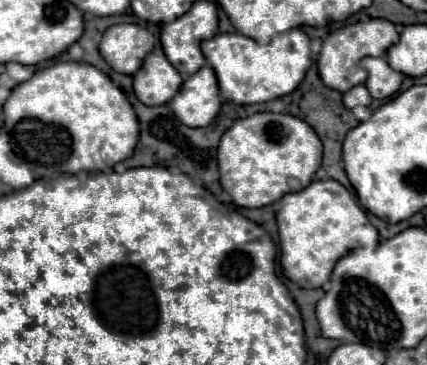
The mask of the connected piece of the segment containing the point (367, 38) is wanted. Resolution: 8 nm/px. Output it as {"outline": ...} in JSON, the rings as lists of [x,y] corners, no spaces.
{"outline":[[[377,18],[367,20],[367,22],[349,24],[341,30],[331,32],[325,38],[319,58],[317,58],[317,68],[319,68],[319,76],[321,76],[323,84],[337,92],[347,92],[349,88],[363,84],[367,80],[367,72],[361,66],[361,60],[365,56],[385,56],[389,46],[397,44],[397,40],[399,40],[399,34],[397,34],[395,26],[389,20],[377,20]]]}

